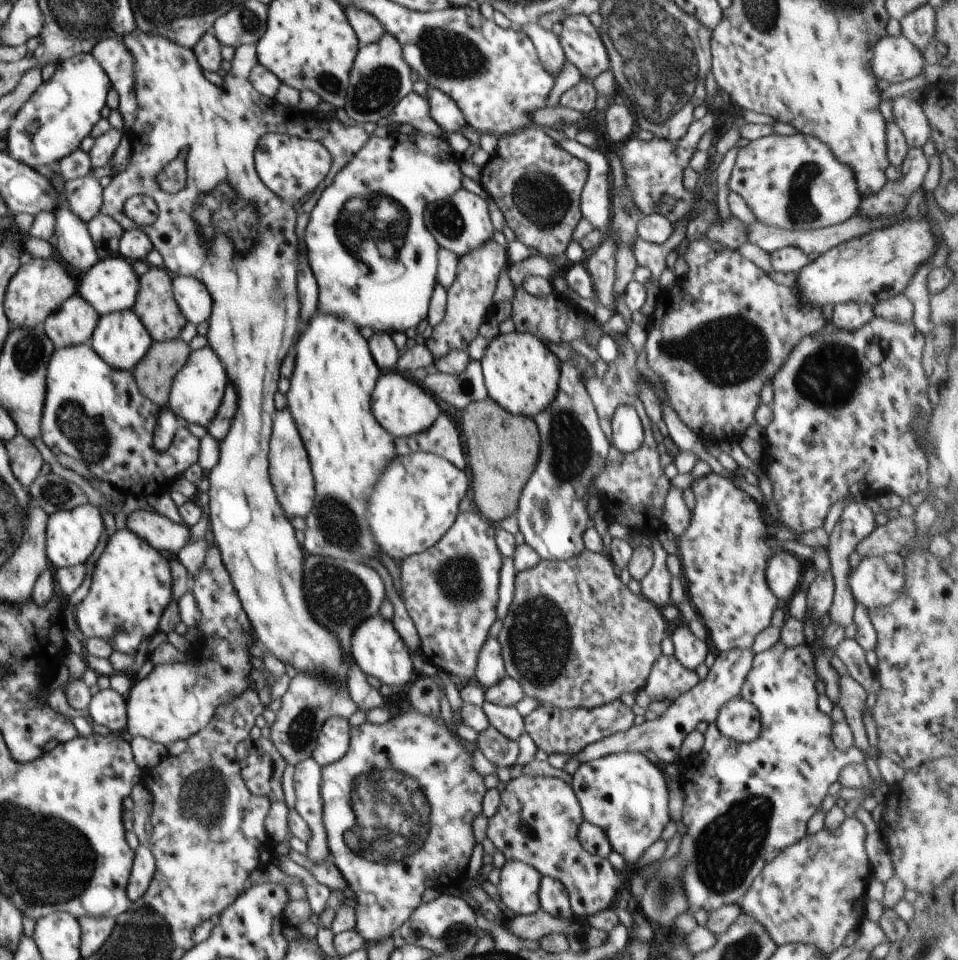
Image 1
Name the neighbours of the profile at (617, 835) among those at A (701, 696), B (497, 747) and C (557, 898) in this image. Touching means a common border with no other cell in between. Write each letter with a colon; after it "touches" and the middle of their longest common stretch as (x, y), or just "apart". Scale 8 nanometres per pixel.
A: touches (611, 753)
B: apart
C: apart

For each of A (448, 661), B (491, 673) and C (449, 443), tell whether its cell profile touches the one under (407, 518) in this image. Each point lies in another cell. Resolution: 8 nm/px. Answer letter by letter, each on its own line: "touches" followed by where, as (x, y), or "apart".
A: touches (435, 542)
B: apart
C: touches (440, 456)

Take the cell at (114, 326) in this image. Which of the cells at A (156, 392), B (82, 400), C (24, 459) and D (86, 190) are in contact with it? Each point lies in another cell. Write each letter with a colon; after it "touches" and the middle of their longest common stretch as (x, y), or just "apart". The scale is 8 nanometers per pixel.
A: touches (143, 356)
B: touches (106, 361)
C: apart
D: apart

